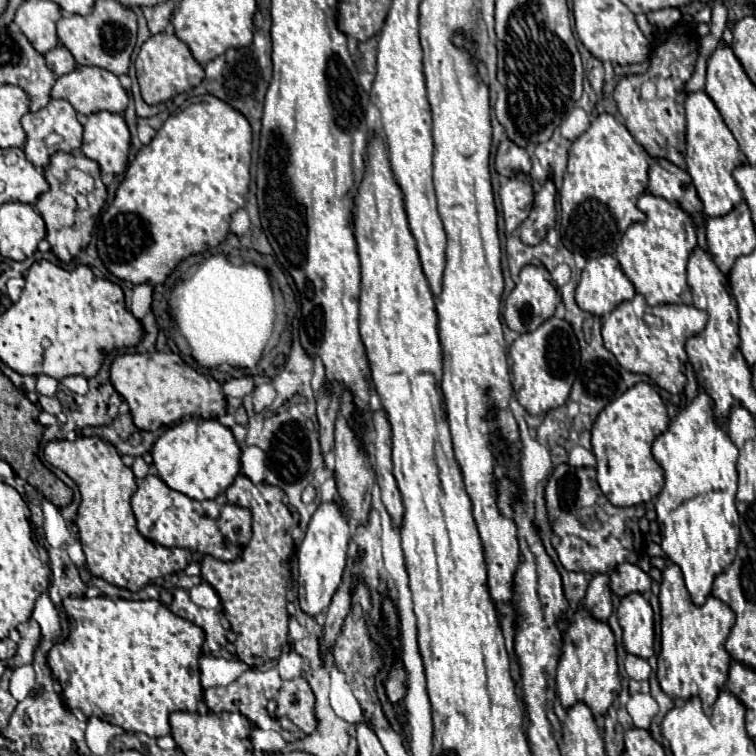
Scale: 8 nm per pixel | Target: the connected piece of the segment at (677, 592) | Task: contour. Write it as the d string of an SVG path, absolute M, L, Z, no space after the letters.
M669 565L663 569L663 583L659 591L661 603L661 653L657 657L657 679L661 689L671 699L691 699L699 697L703 711L711 715L711 707L717 695L723 691L729 675L731 657L725 651L727 635L735 623L735 613L723 605L719 599L709 597L705 605L693 605L681 569Z

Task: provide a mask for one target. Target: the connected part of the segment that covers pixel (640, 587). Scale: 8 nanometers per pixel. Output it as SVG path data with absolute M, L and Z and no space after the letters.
M621 563L609 575L609 587L619 597L629 593L645 593L651 589L651 577L633 563Z

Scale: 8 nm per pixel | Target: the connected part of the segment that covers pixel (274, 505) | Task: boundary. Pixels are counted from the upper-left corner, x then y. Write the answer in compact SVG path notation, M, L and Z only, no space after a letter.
M237 475L233 485L225 491L227 503L241 505L253 513L253 537L235 561L219 561L207 555L201 563L201 577L207 581L223 603L223 613L235 631L237 657L249 667L275 661L281 647L287 643L289 613L287 613L287 575L289 555L293 551L293 517L287 509L285 493L279 487L261 483L255 485L245 475Z

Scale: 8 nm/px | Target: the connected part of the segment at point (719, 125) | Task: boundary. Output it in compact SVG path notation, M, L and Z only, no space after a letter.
M705 91L689 93L685 101L687 111L687 173L691 175L697 195L703 201L707 217L727 215L743 201L743 193L733 179L733 169L743 165L747 159L741 153L733 133L725 125L719 109Z

